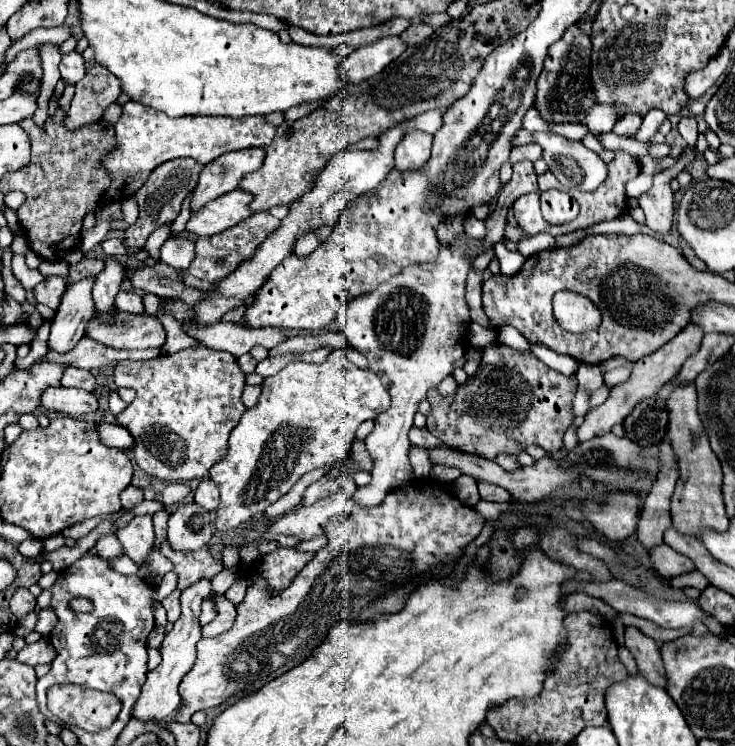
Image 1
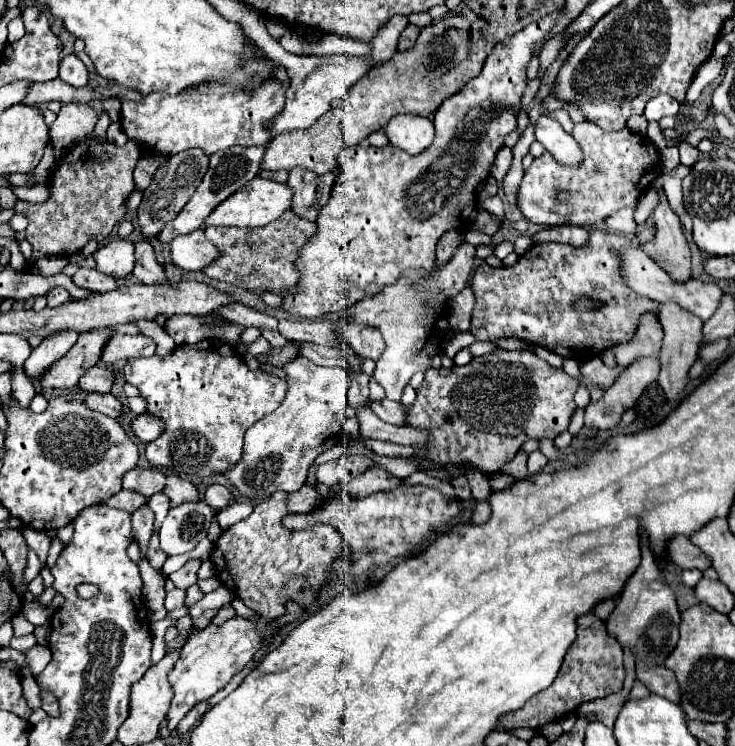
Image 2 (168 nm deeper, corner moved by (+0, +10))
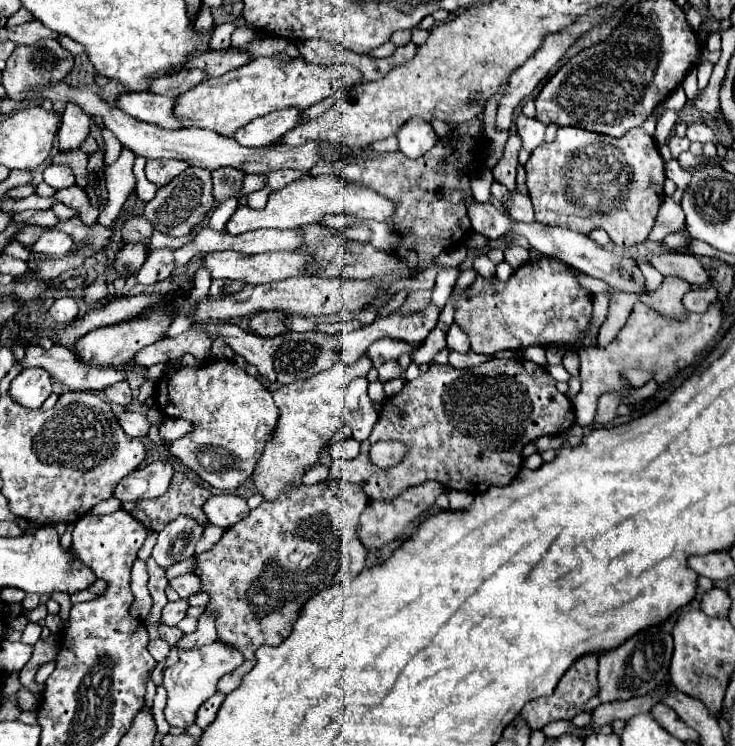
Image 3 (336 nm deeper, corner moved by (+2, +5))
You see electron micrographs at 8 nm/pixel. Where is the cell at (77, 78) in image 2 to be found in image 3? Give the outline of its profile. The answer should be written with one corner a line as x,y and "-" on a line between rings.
67,103
59,127
59,151
77,149
87,135
89,135
89,115
83,109
77,109
77,105

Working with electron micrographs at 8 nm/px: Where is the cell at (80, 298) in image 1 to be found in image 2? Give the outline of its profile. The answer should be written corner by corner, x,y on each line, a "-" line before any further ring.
59,332
59,336
47,336
41,346
33,348
31,356
25,360
25,374
29,380
39,380
53,362
63,358
67,350
75,344
77,332

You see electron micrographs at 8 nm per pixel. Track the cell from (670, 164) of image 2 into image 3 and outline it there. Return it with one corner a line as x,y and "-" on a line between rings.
673,135
671,139
669,139
669,149
671,149
671,155
677,159
683,151
687,151
689,149
689,145
691,145
691,141
687,139
687,137
677,137
677,135

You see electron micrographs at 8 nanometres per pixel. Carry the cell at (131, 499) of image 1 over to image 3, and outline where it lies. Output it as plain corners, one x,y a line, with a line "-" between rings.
165,461
151,463
123,477
123,481
119,481
119,485
115,487
113,497
117,497
119,501
161,497
167,491
171,477
173,477
171,463
165,463

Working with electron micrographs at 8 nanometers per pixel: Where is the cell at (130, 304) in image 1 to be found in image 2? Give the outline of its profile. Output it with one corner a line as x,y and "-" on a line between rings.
81,268
73,276
73,282
79,288
85,288
89,292
109,292
109,290
113,290
117,286
115,278
109,278
103,272
99,272
99,270
87,270
87,268

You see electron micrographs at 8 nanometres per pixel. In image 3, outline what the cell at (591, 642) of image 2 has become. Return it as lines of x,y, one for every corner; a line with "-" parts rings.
587,653
583,657
579,657
569,669
567,673
561,677
561,681
557,683
555,691
549,697
541,697
541,699
533,699
529,701
521,715
527,721
529,729
543,729
547,723
557,721
557,719
573,719
577,713
581,713
585,701
593,695
599,693
599,681
597,681
597,653

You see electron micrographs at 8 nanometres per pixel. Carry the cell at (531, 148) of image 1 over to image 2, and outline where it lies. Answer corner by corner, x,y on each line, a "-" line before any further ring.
503,146
503,148
501,148
501,152
497,154
495,162
493,162
493,168
491,168
491,176
493,176
497,182
501,182
501,180
505,178
505,172
509,170
509,166
511,166
511,160
513,160
511,148

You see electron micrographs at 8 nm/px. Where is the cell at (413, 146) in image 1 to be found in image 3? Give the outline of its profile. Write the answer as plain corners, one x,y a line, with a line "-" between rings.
413,117
405,121
405,125
401,125
401,129
397,131
397,139
399,139
399,151
403,155
407,155
409,159
419,159
435,145
437,135
431,123

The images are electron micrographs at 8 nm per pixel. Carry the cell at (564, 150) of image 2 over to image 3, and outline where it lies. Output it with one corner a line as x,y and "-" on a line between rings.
525,115
517,117
517,131
523,139
523,149
527,149
529,153
545,143
545,129
547,127
537,119
529,119

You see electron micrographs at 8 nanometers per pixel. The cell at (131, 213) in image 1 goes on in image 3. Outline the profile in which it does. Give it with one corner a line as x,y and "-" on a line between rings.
149,159
147,165
145,165
145,175
157,187
163,187
175,175
179,175
185,167
189,167
185,161
175,161
175,159

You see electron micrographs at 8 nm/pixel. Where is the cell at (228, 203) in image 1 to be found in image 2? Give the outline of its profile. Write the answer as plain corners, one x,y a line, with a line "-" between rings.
257,176
255,180
247,182
247,186
243,186
239,192
235,192
235,196
229,196
223,204
219,204
219,208
211,212
207,226
239,226
239,228
267,226
275,222
279,216
283,216
285,210
291,208
291,198
293,190
289,188
287,182
273,182

